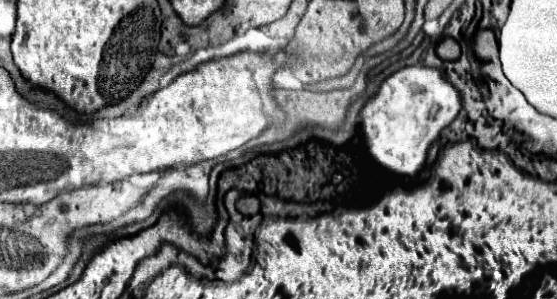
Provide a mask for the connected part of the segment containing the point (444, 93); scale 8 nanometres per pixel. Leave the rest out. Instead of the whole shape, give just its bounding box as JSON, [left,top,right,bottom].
[360,65,460,177]

